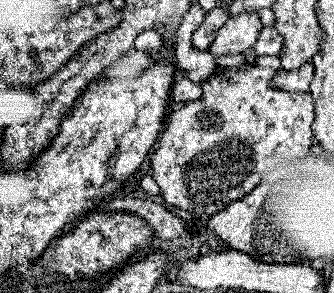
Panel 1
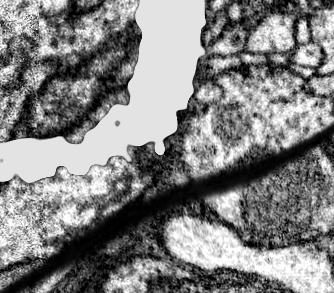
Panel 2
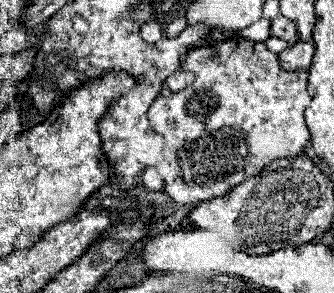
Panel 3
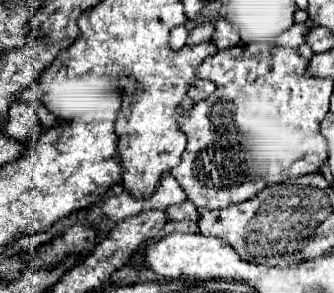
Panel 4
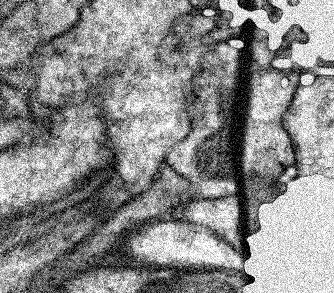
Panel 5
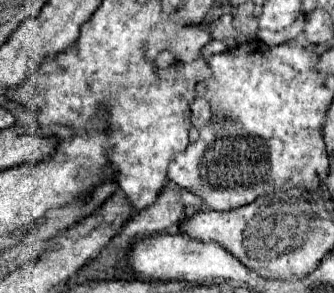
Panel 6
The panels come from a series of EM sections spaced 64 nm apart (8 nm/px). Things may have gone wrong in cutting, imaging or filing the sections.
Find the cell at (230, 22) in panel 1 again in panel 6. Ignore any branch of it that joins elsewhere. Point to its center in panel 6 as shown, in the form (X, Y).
(282, 11)

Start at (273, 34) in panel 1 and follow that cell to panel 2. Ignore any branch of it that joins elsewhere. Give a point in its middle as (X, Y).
(309, 56)

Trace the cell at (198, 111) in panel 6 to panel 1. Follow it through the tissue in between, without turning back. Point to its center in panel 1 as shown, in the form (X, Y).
(184, 92)

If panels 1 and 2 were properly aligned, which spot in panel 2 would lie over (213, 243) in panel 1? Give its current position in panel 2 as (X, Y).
(207, 207)

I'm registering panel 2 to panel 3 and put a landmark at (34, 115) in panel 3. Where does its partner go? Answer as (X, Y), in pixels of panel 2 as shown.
(59, 119)

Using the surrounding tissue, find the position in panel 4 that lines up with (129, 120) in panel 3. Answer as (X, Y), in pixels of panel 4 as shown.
(149, 120)

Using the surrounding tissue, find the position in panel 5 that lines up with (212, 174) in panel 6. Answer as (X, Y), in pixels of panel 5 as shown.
(212, 162)

